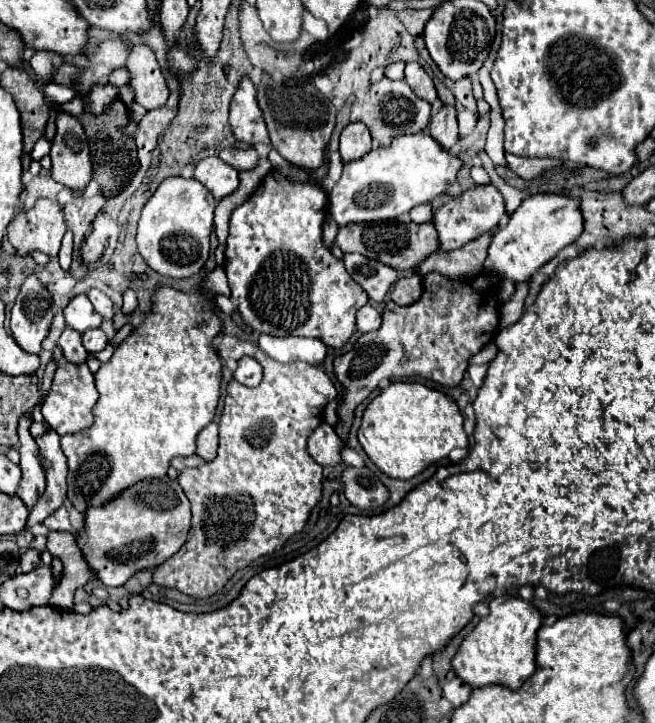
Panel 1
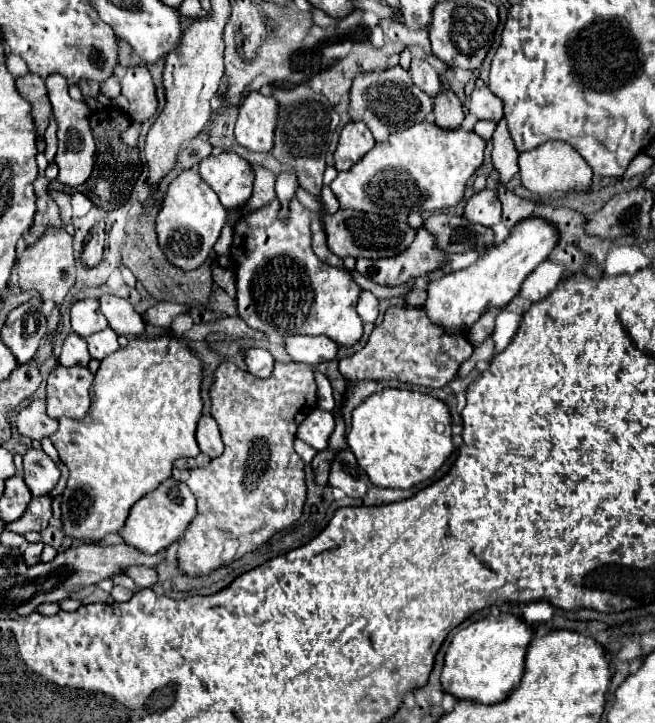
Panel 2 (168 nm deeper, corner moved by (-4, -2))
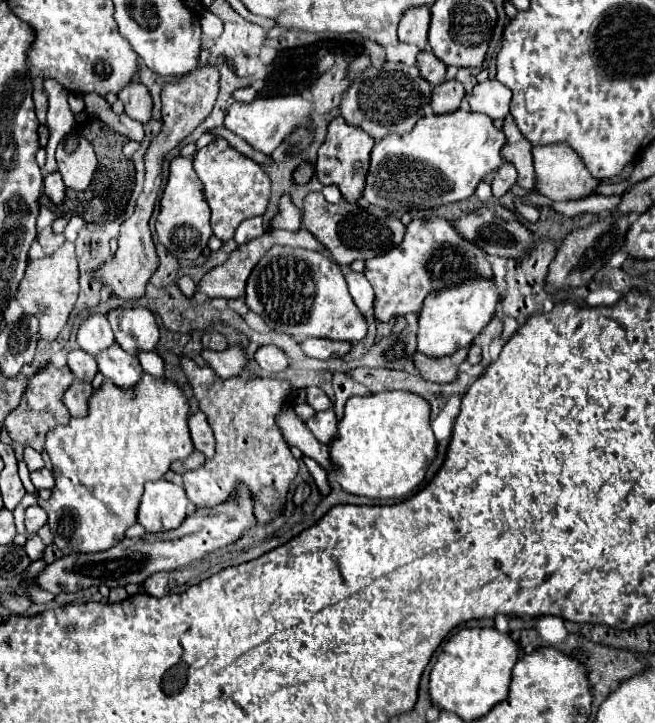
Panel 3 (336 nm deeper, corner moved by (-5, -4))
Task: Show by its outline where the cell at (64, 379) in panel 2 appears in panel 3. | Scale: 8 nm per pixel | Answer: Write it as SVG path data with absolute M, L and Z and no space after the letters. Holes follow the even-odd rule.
M74 378L74 382L70 384L70 388L64 394L64 406L68 408L70 416L84 416L86 414L86 402L92 394L92 384L90 382L80 382L78 378Z

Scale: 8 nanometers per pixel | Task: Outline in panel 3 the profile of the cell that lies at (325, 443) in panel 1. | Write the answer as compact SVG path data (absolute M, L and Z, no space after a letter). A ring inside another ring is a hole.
M324 410L324 412L316 412L308 422L306 428L314 434L314 438L318 438L318 442L322 444L330 444L334 440L334 434L338 434L338 420L334 410Z

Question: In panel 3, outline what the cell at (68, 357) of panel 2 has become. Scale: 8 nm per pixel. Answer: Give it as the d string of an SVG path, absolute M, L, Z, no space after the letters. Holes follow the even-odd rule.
M74 348L74 350L68 352L68 366L78 380L86 380L86 382L92 382L96 372L98 372L94 356L86 354L80 348Z

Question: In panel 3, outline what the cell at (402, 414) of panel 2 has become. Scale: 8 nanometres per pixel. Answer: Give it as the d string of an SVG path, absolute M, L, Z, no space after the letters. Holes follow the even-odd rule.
M406 390L356 396L346 402L338 436L330 444L338 474L328 474L346 492L366 498L402 498L414 492L436 458L436 436L430 428L430 404Z

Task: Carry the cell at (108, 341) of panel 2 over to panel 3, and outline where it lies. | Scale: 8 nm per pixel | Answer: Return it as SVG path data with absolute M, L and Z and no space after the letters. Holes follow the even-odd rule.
M112 344L108 350L102 350L102 354L96 356L96 362L98 370L120 388L132 388L142 376L142 368L136 356L126 354L118 344Z

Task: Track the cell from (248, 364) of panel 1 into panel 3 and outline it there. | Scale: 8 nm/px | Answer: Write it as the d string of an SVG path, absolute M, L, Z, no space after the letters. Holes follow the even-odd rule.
M260 346L256 350L256 354L254 354L254 360L258 362L258 366L262 370L272 372L272 374L276 374L276 372L280 372L280 370L284 370L288 366L286 354L276 346Z

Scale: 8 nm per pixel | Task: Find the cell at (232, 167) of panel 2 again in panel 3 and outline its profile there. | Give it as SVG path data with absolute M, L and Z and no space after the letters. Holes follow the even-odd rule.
M218 138L216 142L198 150L194 160L194 170L204 184L206 200L212 210L212 230L214 230L214 236L218 236L220 240L224 242L230 240L242 220L264 214L268 206L268 196L270 196L268 176L262 172L260 164L240 154L224 138Z

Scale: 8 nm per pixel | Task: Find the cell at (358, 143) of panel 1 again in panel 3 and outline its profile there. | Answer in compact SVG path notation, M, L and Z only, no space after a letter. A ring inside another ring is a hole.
M334 118L328 126L328 136L324 144L318 150L318 162L316 162L316 174L322 184L336 184L348 202L356 202L362 192L362 182L366 180L368 164L370 164L370 150L374 146L374 140L358 126L350 126L344 122L344 118Z

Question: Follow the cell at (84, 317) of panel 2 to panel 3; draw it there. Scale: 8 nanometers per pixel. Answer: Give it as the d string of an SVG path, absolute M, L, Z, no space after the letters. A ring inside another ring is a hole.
M90 314L80 324L76 338L78 338L78 346L92 356L114 344L114 334L104 314Z

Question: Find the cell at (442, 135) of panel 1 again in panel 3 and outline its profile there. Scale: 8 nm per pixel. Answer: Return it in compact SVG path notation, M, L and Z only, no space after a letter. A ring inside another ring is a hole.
M456 80L442 82L432 92L432 110L434 114L450 114L460 108L460 102L464 98L464 88Z

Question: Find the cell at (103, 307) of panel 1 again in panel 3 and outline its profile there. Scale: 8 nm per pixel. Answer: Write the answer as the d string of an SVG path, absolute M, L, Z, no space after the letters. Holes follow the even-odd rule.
M114 308L108 312L108 322L116 342L130 354L154 350L158 344L158 324L146 308Z

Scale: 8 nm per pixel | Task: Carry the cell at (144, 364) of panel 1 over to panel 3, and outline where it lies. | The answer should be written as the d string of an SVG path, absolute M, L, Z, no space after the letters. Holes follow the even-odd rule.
M144 372L130 390L122 390L106 378L90 396L86 416L70 418L66 426L50 430L46 452L54 464L52 472L56 486L52 490L52 498L38 500L38 504L48 512L54 544L60 550L68 548L74 552L102 552L116 546L124 538L124 530L136 522L144 482L164 478L174 460L184 460L192 454L194 446L190 442L186 418L190 418L190 404L182 388L170 378L154 378Z

